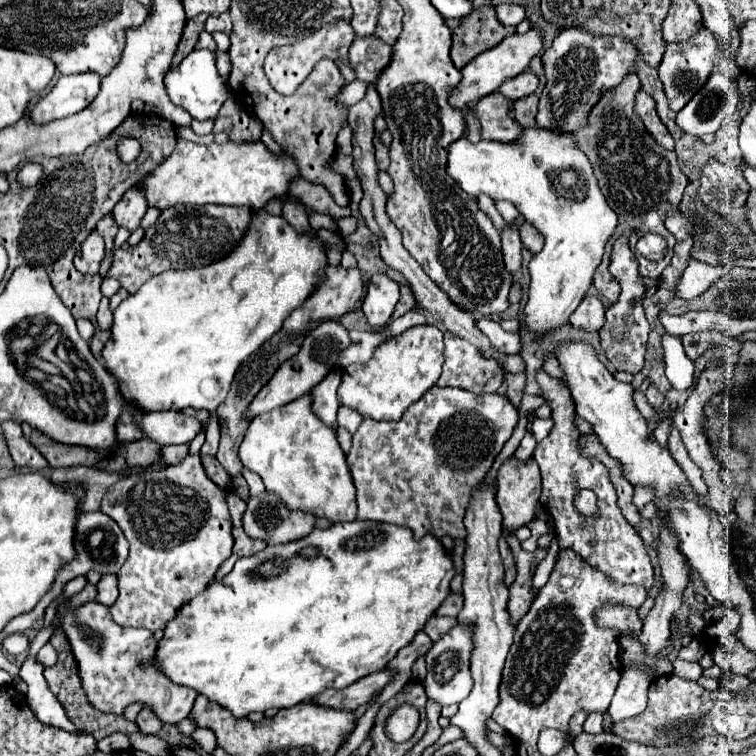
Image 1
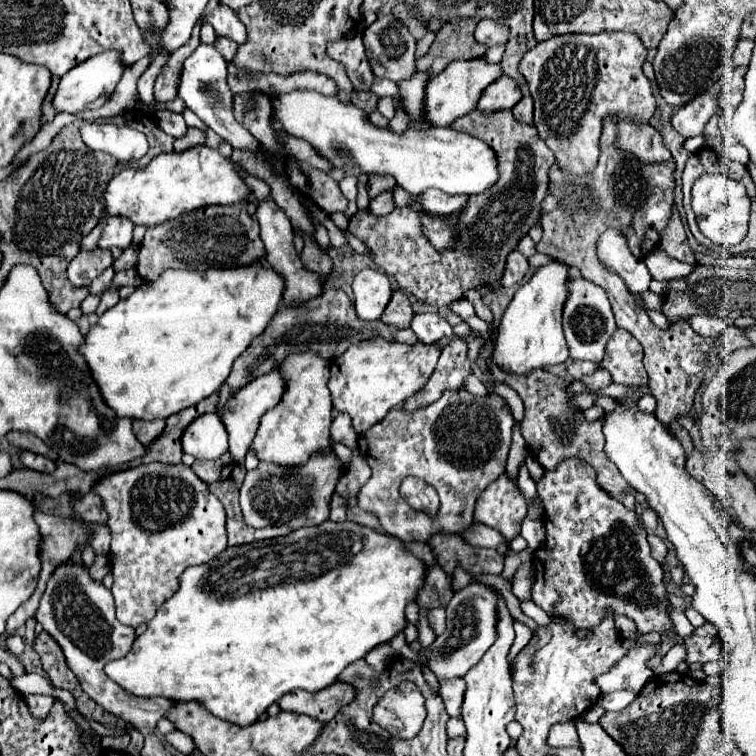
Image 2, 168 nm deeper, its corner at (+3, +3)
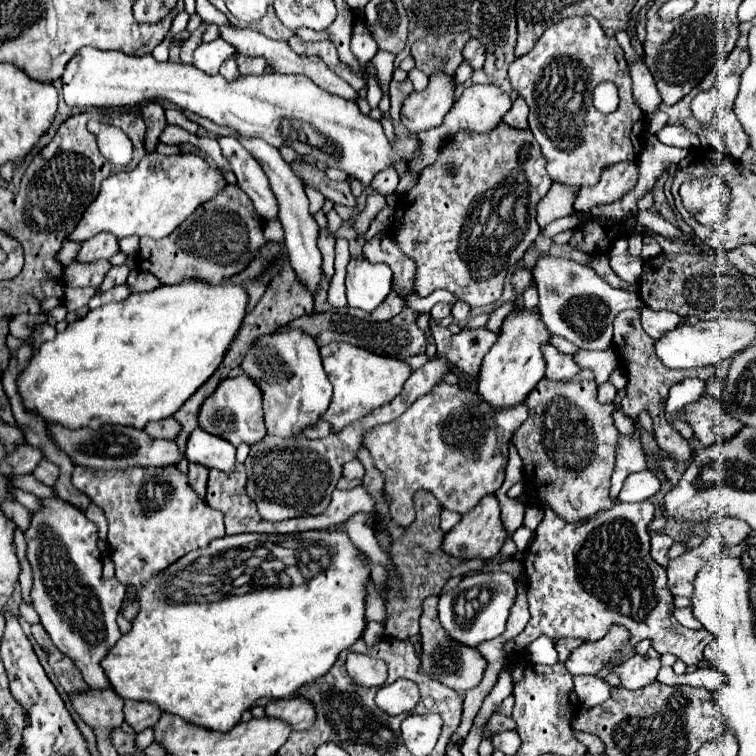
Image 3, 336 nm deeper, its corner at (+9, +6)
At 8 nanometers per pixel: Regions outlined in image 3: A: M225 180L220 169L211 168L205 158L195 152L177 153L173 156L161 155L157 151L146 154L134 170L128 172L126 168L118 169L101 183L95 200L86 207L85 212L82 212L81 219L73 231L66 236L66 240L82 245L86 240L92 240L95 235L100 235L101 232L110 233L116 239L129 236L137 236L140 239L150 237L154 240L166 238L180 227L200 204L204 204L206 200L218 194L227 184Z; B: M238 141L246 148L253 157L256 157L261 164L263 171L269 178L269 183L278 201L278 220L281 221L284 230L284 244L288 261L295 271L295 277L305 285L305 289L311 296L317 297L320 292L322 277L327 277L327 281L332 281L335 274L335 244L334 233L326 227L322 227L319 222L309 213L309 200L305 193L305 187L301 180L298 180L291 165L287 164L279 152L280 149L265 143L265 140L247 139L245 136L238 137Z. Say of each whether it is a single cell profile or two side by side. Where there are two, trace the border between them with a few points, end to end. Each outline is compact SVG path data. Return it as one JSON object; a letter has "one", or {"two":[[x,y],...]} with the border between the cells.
{"A":"one","B":{"two":[[322,227],[318,232],[317,247],[321,254],[321,269],[324,276]]}}

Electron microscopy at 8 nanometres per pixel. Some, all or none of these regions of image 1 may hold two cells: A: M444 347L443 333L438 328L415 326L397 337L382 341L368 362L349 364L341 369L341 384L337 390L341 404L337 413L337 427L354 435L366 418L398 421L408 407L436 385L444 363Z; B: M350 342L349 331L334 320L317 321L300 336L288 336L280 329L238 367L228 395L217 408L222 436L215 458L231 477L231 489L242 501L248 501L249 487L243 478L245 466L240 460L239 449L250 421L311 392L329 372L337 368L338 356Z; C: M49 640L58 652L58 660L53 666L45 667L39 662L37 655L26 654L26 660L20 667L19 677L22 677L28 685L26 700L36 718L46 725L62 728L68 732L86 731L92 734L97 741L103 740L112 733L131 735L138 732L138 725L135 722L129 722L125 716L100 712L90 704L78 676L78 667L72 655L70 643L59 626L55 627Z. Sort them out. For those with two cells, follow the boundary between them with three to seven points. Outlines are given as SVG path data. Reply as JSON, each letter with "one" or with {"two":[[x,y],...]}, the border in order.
{"A":{"two":[[341,405],[352,407],[364,418]]},"B":{"two":[[322,322],[303,340],[298,351],[286,359],[255,394],[244,415],[249,421]]},"C":{"two":[[45,667],[42,670],[42,675],[47,687],[59,701],[66,716],[79,730]]}}

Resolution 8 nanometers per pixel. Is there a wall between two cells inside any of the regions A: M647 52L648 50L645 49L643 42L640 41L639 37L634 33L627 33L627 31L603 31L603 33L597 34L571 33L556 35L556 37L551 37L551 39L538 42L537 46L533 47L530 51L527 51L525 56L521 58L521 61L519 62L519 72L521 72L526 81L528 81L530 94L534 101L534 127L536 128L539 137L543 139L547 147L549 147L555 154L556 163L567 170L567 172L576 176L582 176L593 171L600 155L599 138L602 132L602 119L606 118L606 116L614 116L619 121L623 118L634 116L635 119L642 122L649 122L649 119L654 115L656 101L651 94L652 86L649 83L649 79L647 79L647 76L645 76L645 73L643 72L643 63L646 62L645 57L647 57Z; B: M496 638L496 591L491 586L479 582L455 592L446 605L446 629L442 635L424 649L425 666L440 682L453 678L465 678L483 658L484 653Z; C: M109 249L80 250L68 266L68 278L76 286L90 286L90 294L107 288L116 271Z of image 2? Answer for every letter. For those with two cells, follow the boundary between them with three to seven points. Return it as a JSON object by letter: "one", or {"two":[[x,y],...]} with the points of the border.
{"A":"one","B":"one","C":{"two":[[112,262],[100,273],[90,285]]}}

